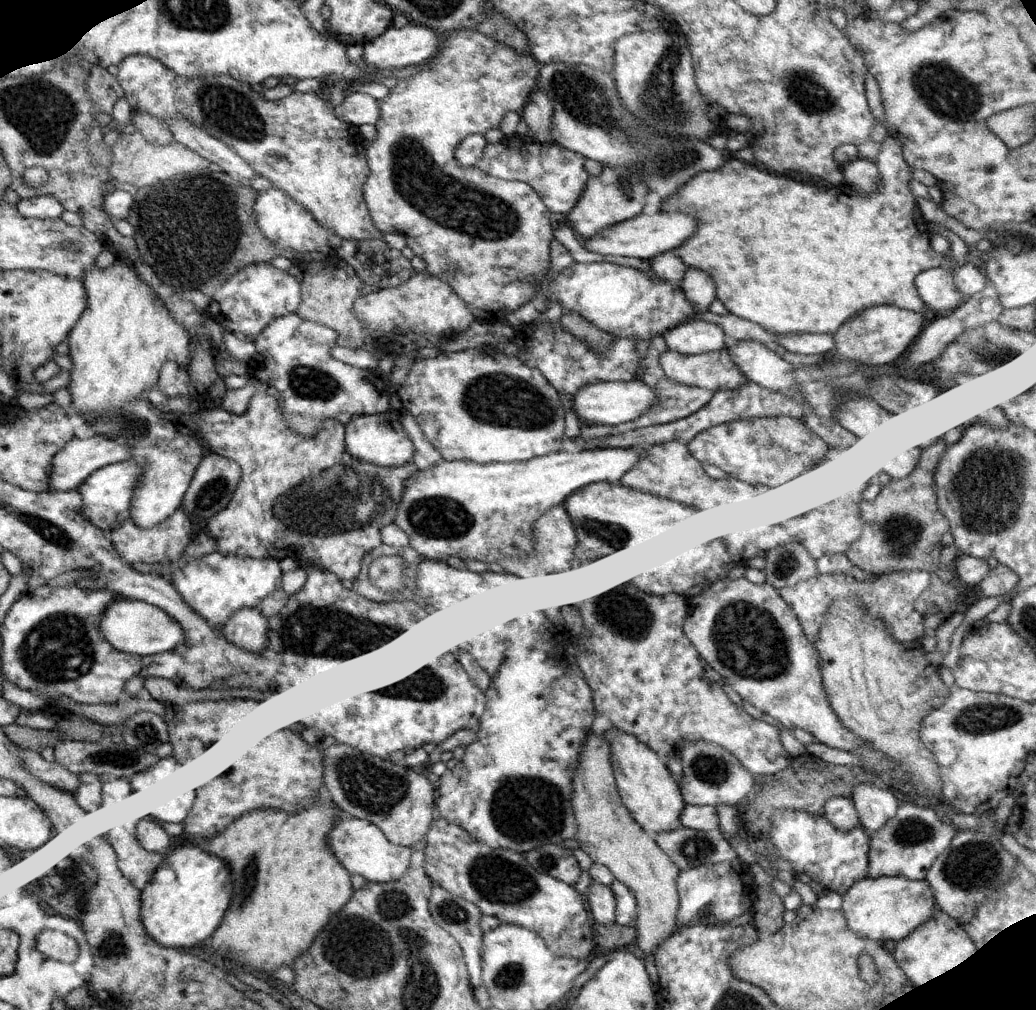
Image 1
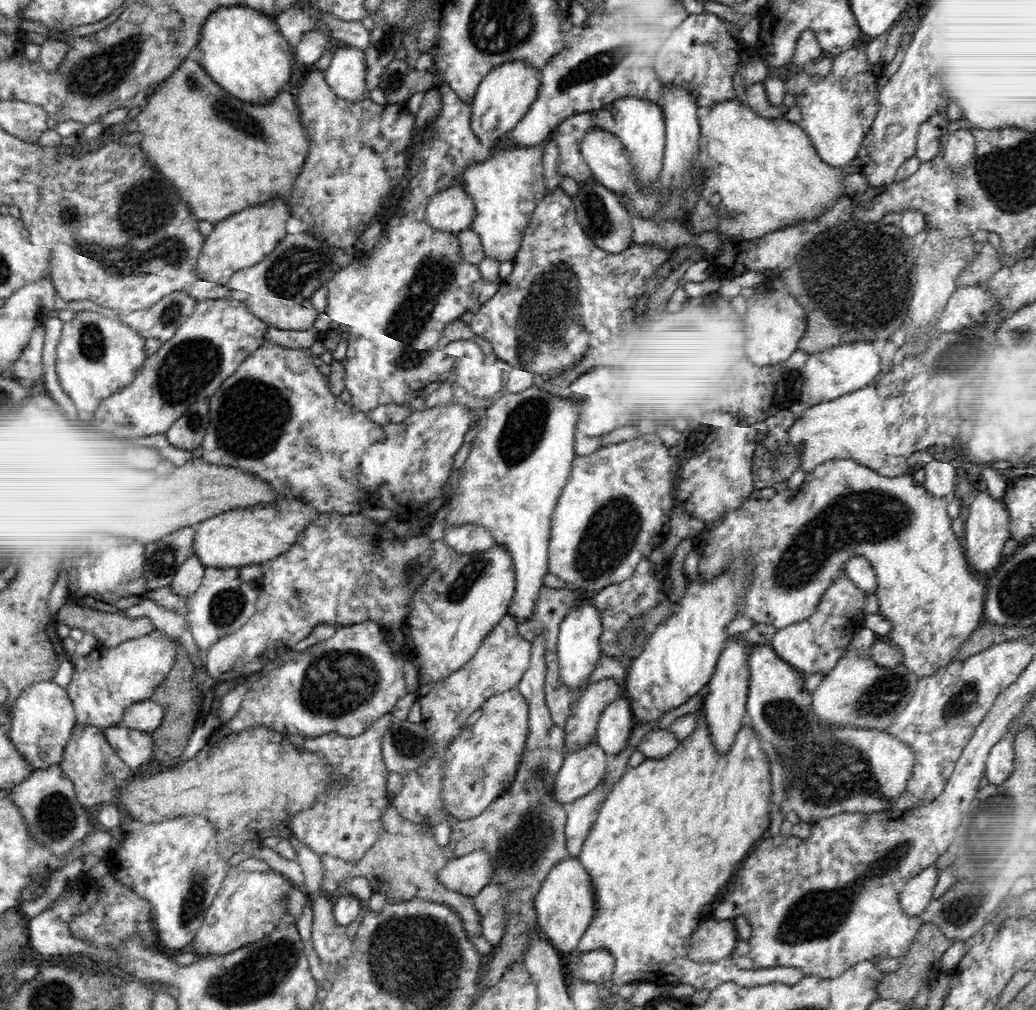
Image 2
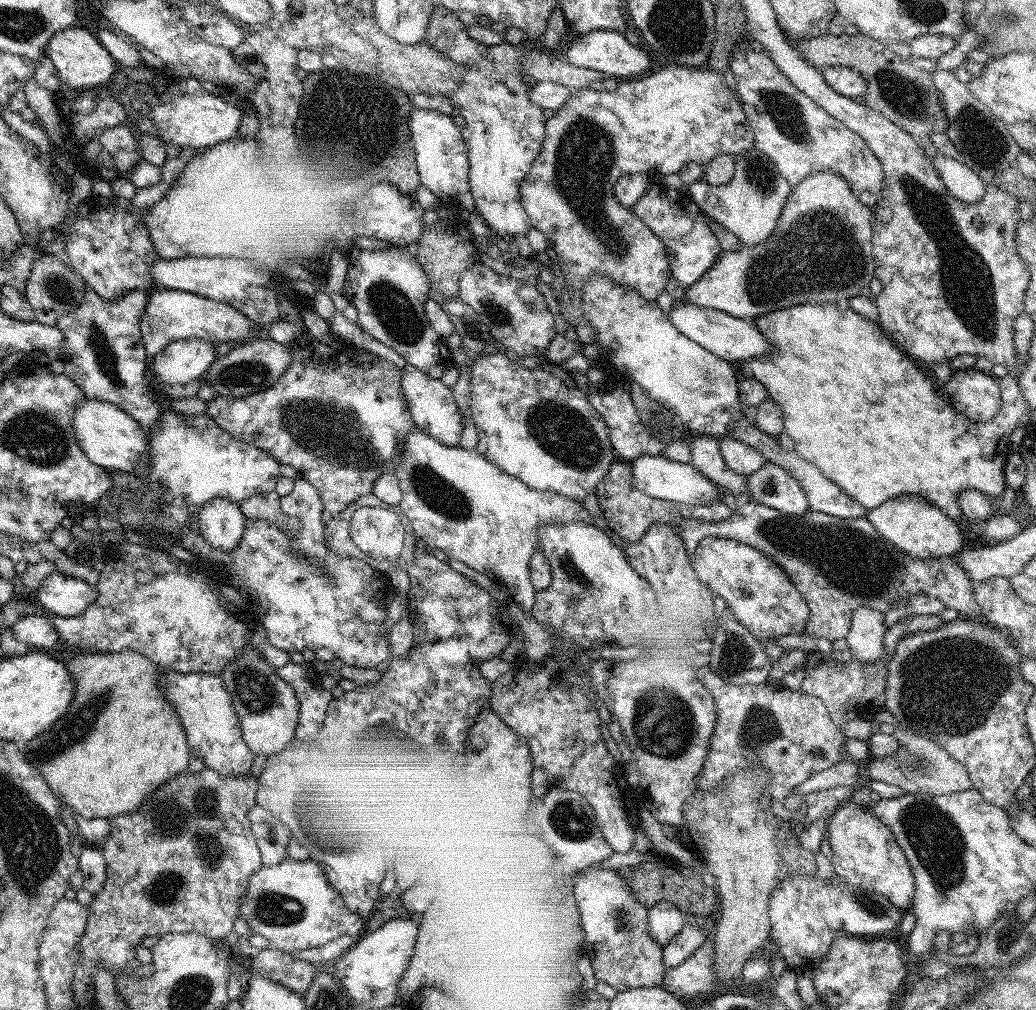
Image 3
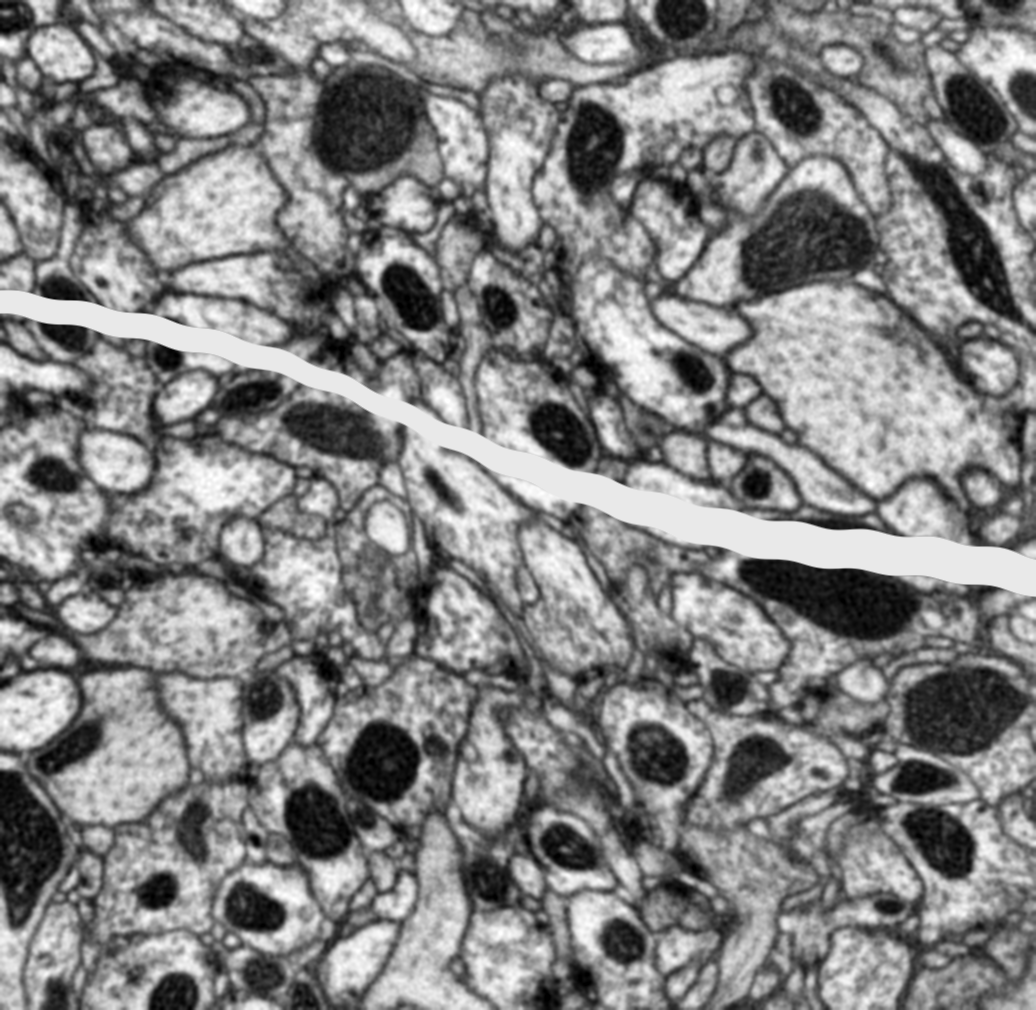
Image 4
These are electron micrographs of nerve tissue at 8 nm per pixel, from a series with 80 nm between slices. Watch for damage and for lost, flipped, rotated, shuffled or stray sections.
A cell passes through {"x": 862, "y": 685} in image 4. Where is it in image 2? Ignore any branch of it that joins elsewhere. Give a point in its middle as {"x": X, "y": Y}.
{"x": 466, "y": 875}

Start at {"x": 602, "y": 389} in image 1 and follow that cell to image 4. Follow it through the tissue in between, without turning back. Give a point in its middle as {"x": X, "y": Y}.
{"x": 658, "y": 482}

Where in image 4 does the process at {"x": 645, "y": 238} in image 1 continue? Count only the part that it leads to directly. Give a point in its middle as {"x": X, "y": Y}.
{"x": 720, "y": 331}

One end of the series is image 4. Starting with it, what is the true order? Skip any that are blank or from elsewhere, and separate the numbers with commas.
4, 3, 2, 1

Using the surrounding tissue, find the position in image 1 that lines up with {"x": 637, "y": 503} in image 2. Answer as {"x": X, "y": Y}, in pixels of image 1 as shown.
{"x": 470, "y": 385}

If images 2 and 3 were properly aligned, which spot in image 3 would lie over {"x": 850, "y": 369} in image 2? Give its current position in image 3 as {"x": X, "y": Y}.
{"x": 441, "y": 146}

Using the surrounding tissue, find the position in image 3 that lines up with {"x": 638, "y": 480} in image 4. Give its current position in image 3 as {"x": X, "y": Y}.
{"x": 652, "y": 478}

